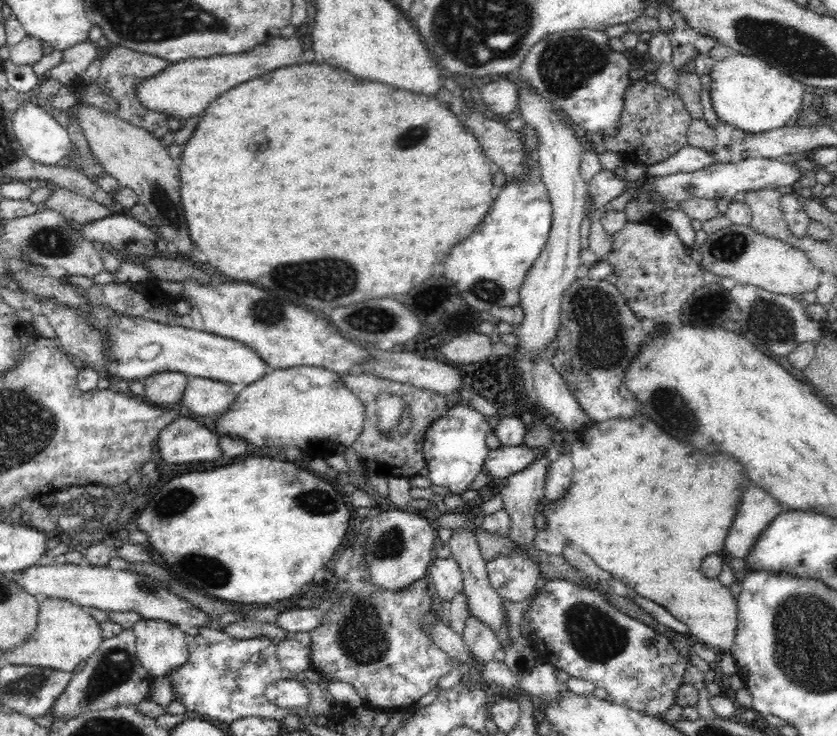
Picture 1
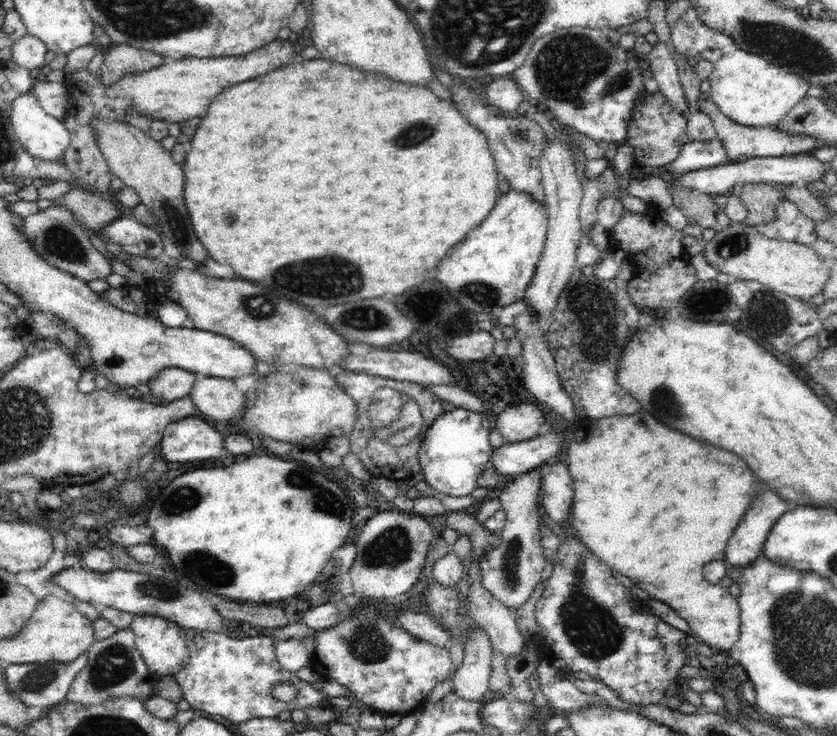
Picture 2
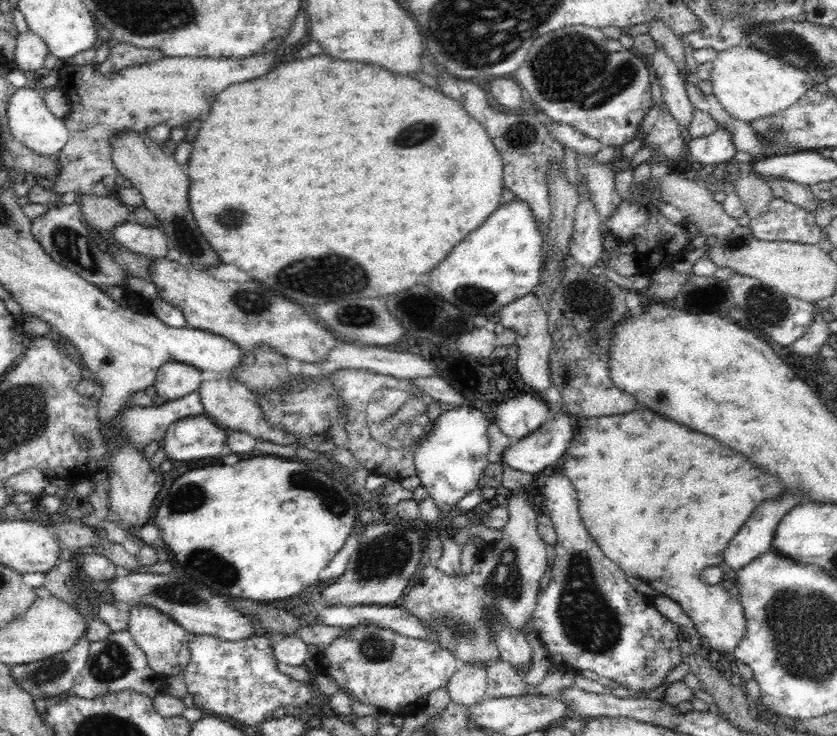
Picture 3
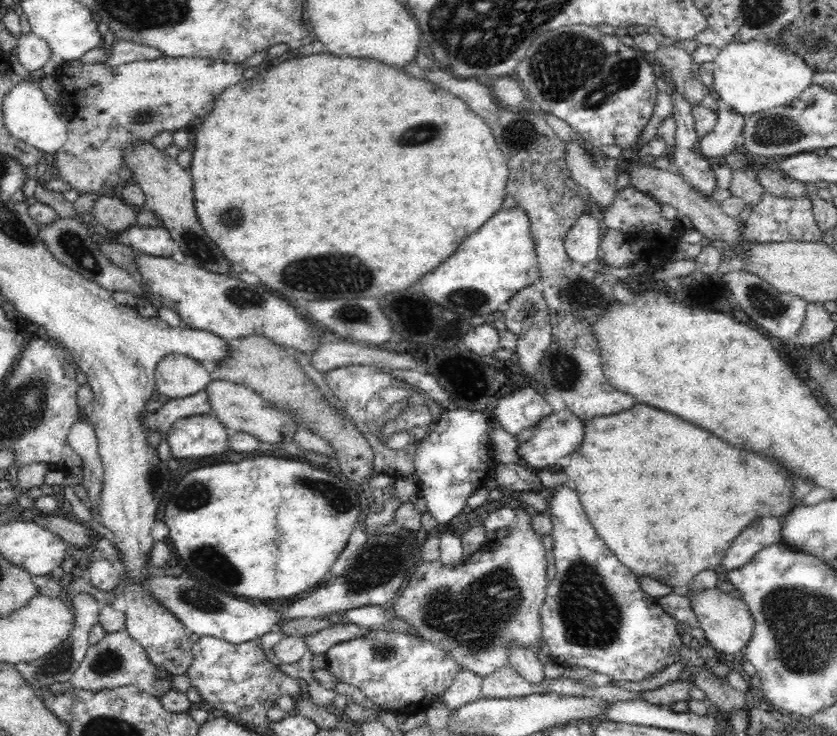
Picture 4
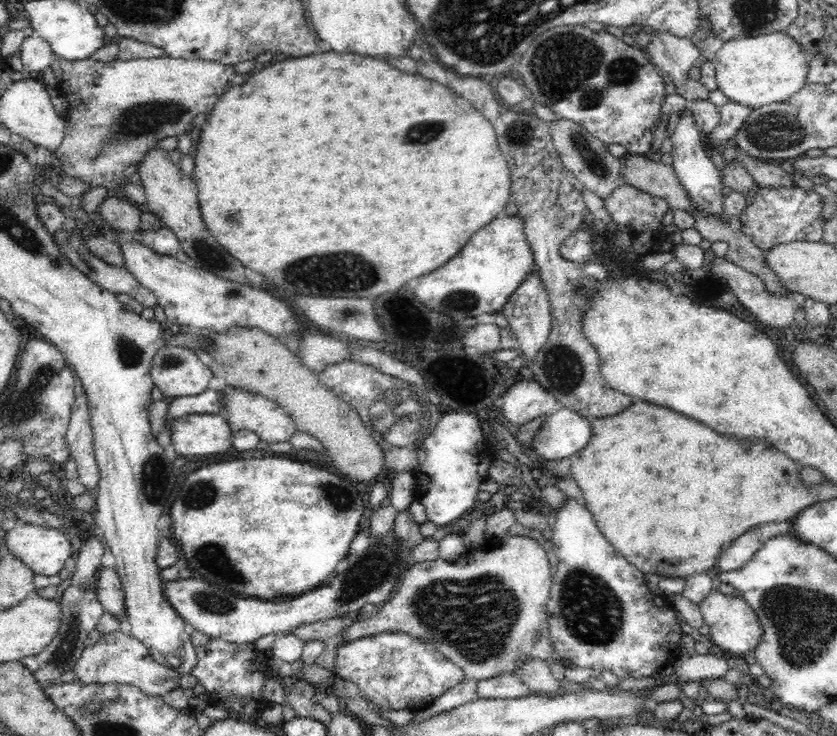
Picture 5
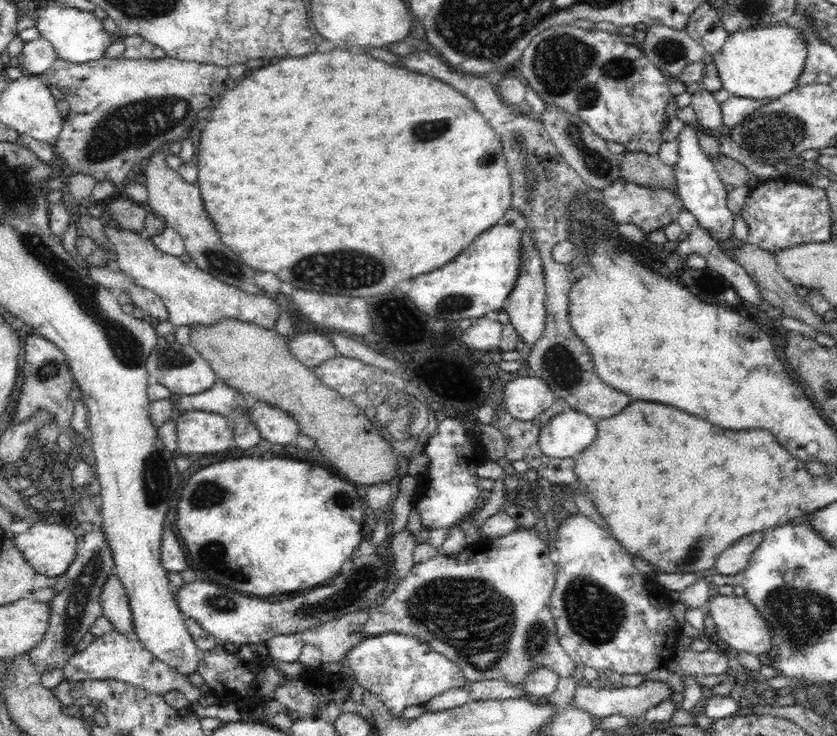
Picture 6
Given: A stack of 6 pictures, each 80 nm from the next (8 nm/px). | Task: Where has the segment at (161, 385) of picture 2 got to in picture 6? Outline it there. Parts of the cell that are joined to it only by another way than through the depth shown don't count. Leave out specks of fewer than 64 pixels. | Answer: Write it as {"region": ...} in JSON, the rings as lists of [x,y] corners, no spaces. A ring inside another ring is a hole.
{"region":[[[159,336],[156,349],[146,359],[146,368],[149,384],[162,384],[171,394],[180,396],[200,394],[208,390],[217,380],[209,362],[191,344],[182,346],[179,340],[173,338],[164,339]]]}

